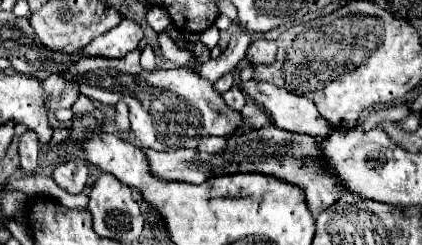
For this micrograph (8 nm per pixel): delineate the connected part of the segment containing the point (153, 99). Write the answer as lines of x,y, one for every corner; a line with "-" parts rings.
139,49
115,61
81,55
75,63
75,71
69,71
69,75
79,83
79,91
95,101
101,101
101,91
119,93
119,99
129,107
131,127
143,149
175,151
181,147
197,147
201,137
229,137
243,125
243,115
227,107
213,83
203,79
195,67
183,65
169,71
147,73
141,69
139,57

